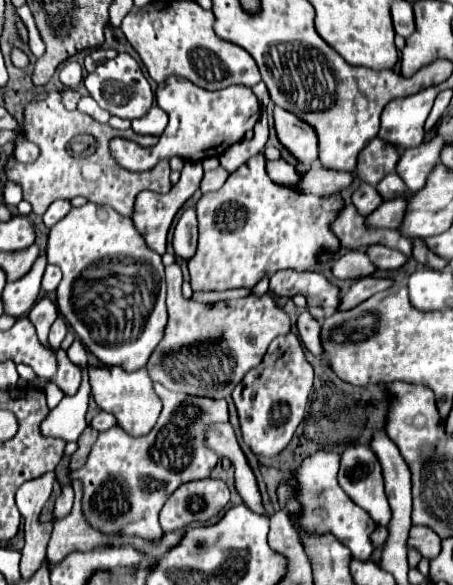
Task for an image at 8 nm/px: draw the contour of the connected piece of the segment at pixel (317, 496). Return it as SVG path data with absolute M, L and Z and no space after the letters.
M317 451L301 461L301 465L293 471L297 485L291 485L285 477L277 485L277 499L281 509L285 509L287 501L297 499L301 501L301 531L309 533L333 533L345 547L353 553L353 559L365 561L371 559L375 547L371 541L371 533L377 529L369 513L357 507L351 497L337 485L337 469L339 469L339 455L331 451Z

